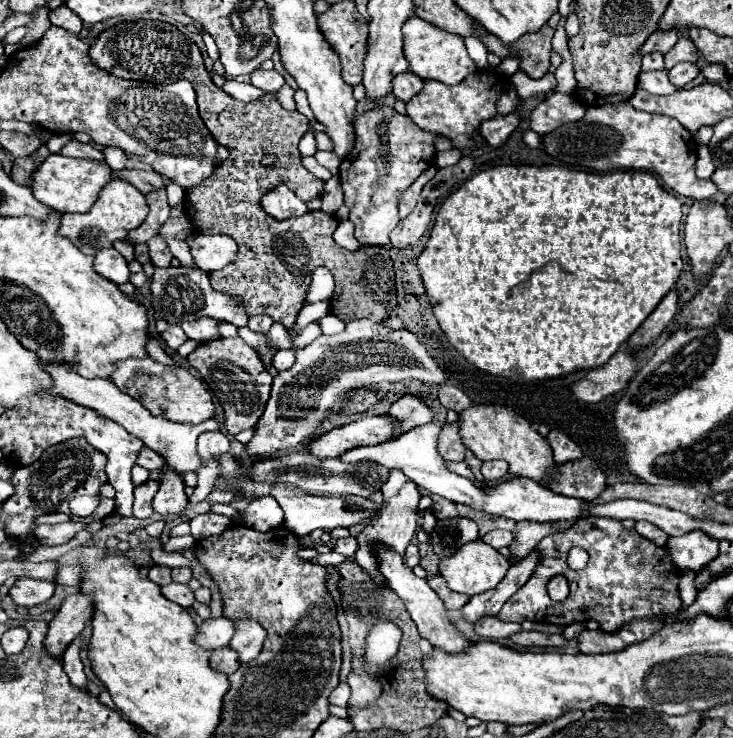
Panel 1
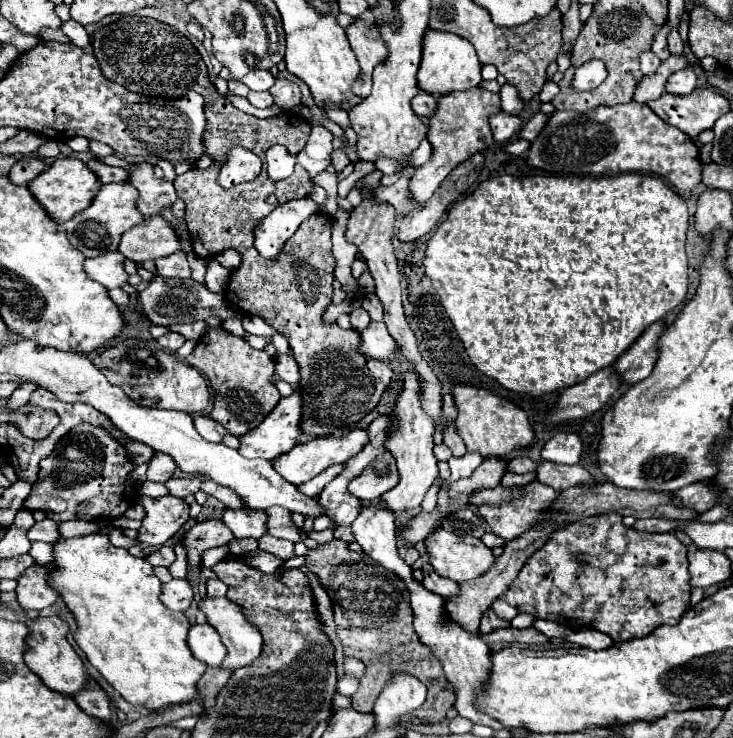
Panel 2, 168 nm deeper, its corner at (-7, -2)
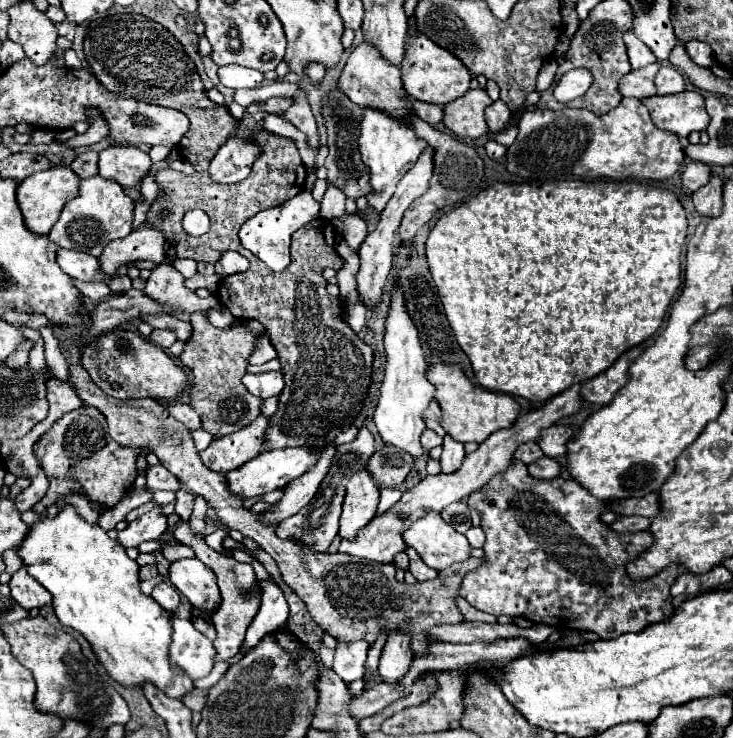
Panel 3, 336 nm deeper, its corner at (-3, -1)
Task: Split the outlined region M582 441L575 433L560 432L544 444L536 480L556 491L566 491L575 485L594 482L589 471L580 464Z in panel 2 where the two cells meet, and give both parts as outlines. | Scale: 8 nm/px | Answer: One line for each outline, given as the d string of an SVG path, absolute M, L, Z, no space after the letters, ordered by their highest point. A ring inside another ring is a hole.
M560 432L544 444L541 460L552 461L562 465L574 465L582 458L582 441L575 433Z
M541 461L536 469L536 480L556 491L566 491L575 485L594 482L594 478L582 464L562 465Z

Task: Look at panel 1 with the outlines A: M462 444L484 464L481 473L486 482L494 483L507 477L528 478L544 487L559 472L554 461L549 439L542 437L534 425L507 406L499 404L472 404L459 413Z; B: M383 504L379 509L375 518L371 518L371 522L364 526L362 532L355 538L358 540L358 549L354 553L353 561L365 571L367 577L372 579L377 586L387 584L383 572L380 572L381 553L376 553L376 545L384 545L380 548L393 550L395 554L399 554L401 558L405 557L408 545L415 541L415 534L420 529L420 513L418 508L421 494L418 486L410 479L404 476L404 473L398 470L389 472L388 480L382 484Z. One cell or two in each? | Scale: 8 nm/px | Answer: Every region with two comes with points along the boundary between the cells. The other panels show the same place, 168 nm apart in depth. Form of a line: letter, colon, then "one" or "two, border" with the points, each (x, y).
A: two, border (484, 462), (491, 459), (502, 459), (508, 465), (507, 472), (509, 476)
B: one

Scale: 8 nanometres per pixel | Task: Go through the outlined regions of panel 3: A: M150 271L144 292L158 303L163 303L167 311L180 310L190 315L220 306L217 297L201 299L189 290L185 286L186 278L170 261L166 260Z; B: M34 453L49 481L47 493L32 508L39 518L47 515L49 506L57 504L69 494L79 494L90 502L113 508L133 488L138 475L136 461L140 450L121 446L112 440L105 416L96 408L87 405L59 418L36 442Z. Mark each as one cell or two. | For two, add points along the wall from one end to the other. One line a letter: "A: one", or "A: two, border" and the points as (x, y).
A: one
B: one

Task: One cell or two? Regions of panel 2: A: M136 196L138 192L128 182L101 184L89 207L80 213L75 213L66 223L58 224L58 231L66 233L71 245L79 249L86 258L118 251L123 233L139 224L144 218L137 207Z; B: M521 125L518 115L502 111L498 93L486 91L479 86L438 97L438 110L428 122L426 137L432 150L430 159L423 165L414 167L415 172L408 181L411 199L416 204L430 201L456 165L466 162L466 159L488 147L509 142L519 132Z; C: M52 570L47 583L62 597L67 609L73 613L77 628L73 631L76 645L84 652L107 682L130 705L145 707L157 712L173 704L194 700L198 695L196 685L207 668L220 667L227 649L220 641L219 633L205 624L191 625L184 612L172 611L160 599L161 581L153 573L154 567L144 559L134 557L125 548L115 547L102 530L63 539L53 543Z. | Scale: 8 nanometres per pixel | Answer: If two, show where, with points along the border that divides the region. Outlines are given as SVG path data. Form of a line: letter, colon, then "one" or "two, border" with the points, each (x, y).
A: one
B: two, border (501, 111), (498, 110), (493, 113), (488, 119), (495, 144)
C: two, border (192, 625), (186, 632), (187, 647), (196, 659), (208, 667)

